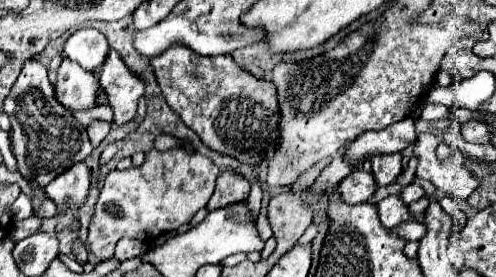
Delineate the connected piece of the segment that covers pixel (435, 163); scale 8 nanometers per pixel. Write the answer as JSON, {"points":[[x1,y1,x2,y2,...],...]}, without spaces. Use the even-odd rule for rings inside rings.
{"points":[[423,133,417,139,413,149,413,155,417,157,415,175,431,181,445,195,467,199,479,187,479,179,461,167,463,155,459,155,457,149,453,149,453,157,449,161,443,163,437,159,435,149,443,141,449,143,445,133]]}

